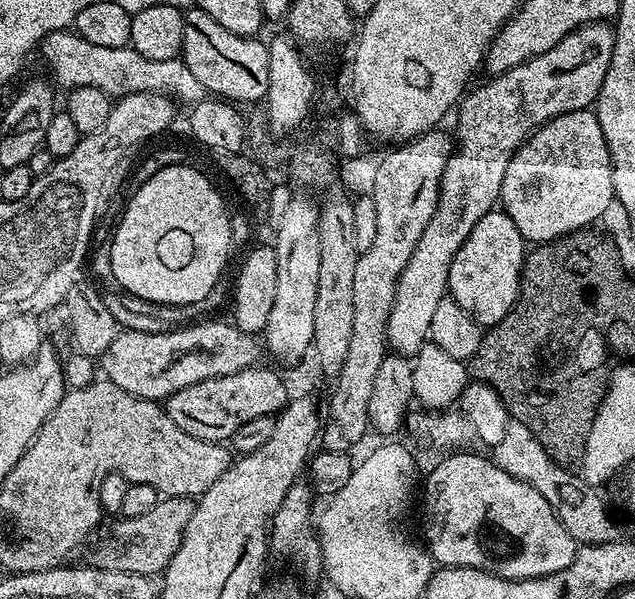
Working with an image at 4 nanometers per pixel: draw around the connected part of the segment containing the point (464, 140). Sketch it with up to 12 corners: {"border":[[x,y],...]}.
{"border":[[577,27],[455,111],[437,208],[385,330],[415,356],[513,154],[596,104],[613,33]]}

